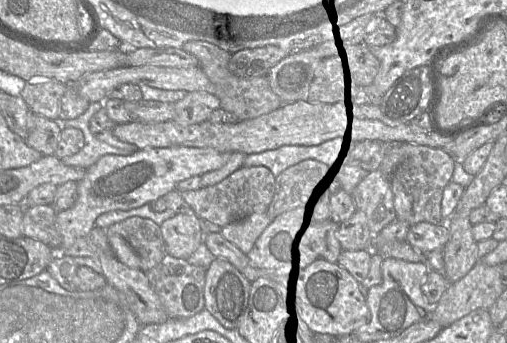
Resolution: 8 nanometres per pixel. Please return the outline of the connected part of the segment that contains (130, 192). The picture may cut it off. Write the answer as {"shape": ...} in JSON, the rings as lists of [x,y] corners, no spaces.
{"shape":[[[176,146],[139,149],[128,156],[101,157],[77,182],[77,197],[73,206],[56,214],[55,228],[61,236],[61,249],[68,248],[77,238],[87,235],[101,214],[151,204],[175,190],[181,181],[221,168],[229,155],[212,148]]]}

